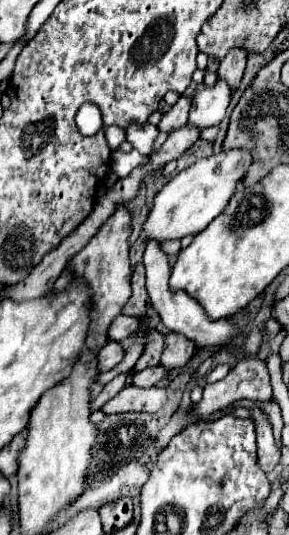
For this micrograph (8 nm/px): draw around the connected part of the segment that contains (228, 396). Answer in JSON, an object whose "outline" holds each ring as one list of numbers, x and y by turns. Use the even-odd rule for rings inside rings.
{"outline":[[241,359,229,375,213,385,205,385,199,403,191,403,189,415,201,421,219,409,225,409,241,399,271,399,271,383,267,363,261,359]]}

